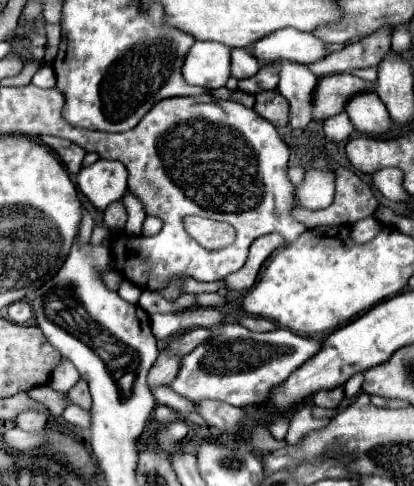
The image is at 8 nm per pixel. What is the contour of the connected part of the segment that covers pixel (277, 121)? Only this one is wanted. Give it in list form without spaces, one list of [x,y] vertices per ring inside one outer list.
[[[272,90],[256,94],[254,112],[274,126],[288,124],[288,100],[282,94],[274,94]]]

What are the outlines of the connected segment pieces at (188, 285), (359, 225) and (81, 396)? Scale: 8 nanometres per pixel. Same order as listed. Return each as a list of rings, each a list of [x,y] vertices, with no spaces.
[[[187,278],[183,284],[183,293],[203,293],[203,292],[217,292],[219,288],[226,287],[225,280],[218,280],[215,282],[199,282],[193,278]]]
[[[374,216],[364,218],[354,224],[354,228],[352,228],[352,238],[354,238],[356,242],[360,242],[360,244],[370,242],[380,231],[380,226],[380,223]]]
[[[80,380],[80,382],[68,392],[68,398],[70,398],[74,404],[78,404],[80,408],[84,408],[84,410],[90,410],[90,406],[92,406],[90,392],[88,392],[88,384],[86,384],[84,380]]]

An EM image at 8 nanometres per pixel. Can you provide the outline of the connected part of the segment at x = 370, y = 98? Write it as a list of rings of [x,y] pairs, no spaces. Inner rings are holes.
[[[362,92],[354,96],[346,104],[346,112],[354,124],[354,128],[370,138],[380,138],[382,134],[390,132],[392,120],[388,116],[386,106],[376,96],[376,92]]]

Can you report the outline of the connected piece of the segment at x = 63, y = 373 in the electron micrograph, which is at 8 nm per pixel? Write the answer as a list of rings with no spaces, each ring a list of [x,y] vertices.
[[[62,360],[60,366],[54,370],[52,378],[50,378],[50,386],[56,390],[56,392],[68,392],[76,380],[80,380],[80,374],[76,372],[76,368],[72,366],[70,360]]]

